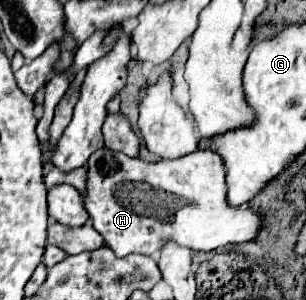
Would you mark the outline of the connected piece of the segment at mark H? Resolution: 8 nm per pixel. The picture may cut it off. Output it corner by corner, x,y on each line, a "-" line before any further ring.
101,148
91,154
87,162
87,180
85,180
83,206
91,216
93,228
105,238
105,244
117,254
155,254
161,250
163,240
173,238
177,244
193,250
217,250
227,244
255,242
263,216
255,210
229,206
227,204
227,184
225,184
225,162
213,150
199,148
189,156
175,160
161,160
147,164
139,158
129,158
123,152
113,152

